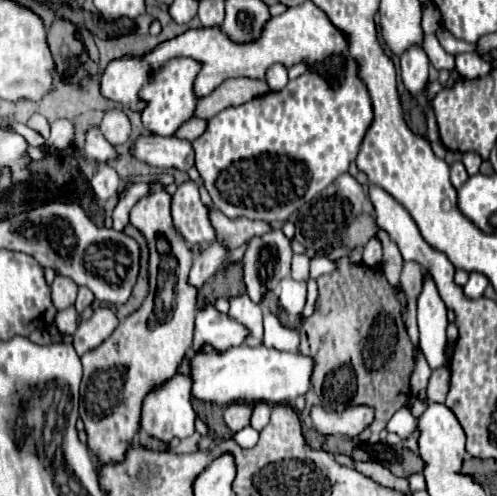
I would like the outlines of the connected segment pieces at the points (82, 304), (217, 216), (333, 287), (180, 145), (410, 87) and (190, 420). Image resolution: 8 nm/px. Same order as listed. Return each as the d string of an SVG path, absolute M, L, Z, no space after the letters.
M80 286L80 288L78 288L78 298L76 298L76 302L74 302L74 308L76 308L78 312L82 312L84 308L88 308L88 306L90 306L90 302L92 302L92 300L94 300L92 292L90 292L88 288Z
M212 208L208 212L208 218L212 222L212 226L216 226L216 240L226 248L226 250L234 250L240 248L242 244L246 244L252 236L262 236L270 230L270 226L266 222L260 220L250 220L250 218L228 218L224 216L220 210Z
M350 268L350 270L342 270L340 274L338 272L332 272L332 274L324 274L318 278L318 300L316 300L316 310L312 316L304 318L302 326L300 326L300 346L298 346L298 352L304 354L304 356L310 356L316 366L312 370L312 388L314 392L324 400L324 404L328 408L342 408L342 406L348 406L348 404L370 404L376 408L376 418L370 426L372 434L378 436L388 420L394 416L394 412L398 412L400 408L404 406L412 406L410 404L410 374L414 370L414 356L412 356L412 344L410 344L410 338L408 338L408 332L406 332L406 326L404 326L404 320L402 320L402 308L400 308L400 302L396 300L394 296L394 290L392 286L386 282L384 274L382 272L372 272L372 268Z
M140 136L132 154L144 160L150 166L158 168L174 168L174 170L190 170L194 166L194 150L192 142L182 138L164 138L164 136Z
M412 46L400 56L400 64L402 64L402 82L406 90L416 98L418 94L422 94L428 82L428 64L430 64L428 56L422 48Z
M176 374L172 380L152 390L144 400L140 426L142 426L142 432L148 432L148 436L154 436L162 442L170 442L172 438L182 440L194 434L196 430L194 422L196 422L196 410L192 406L192 378L184 374Z

